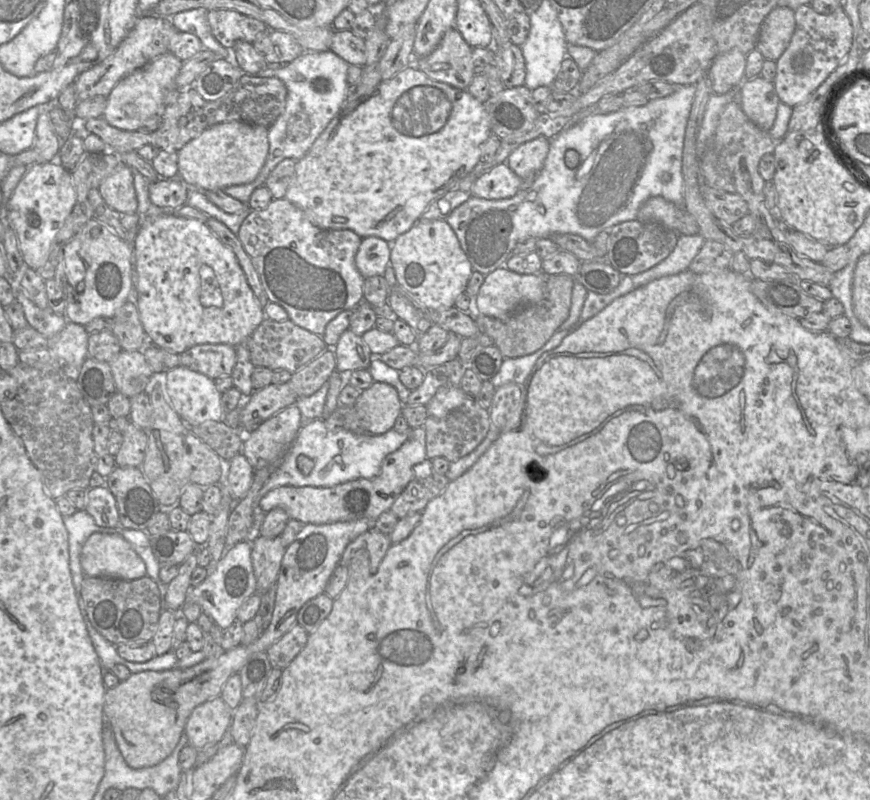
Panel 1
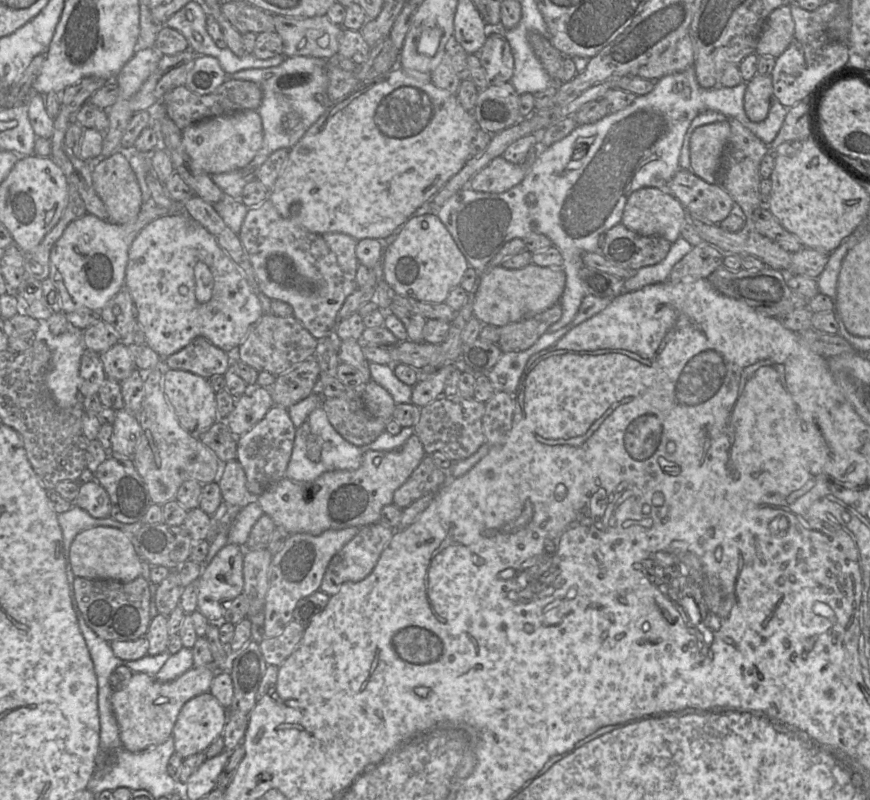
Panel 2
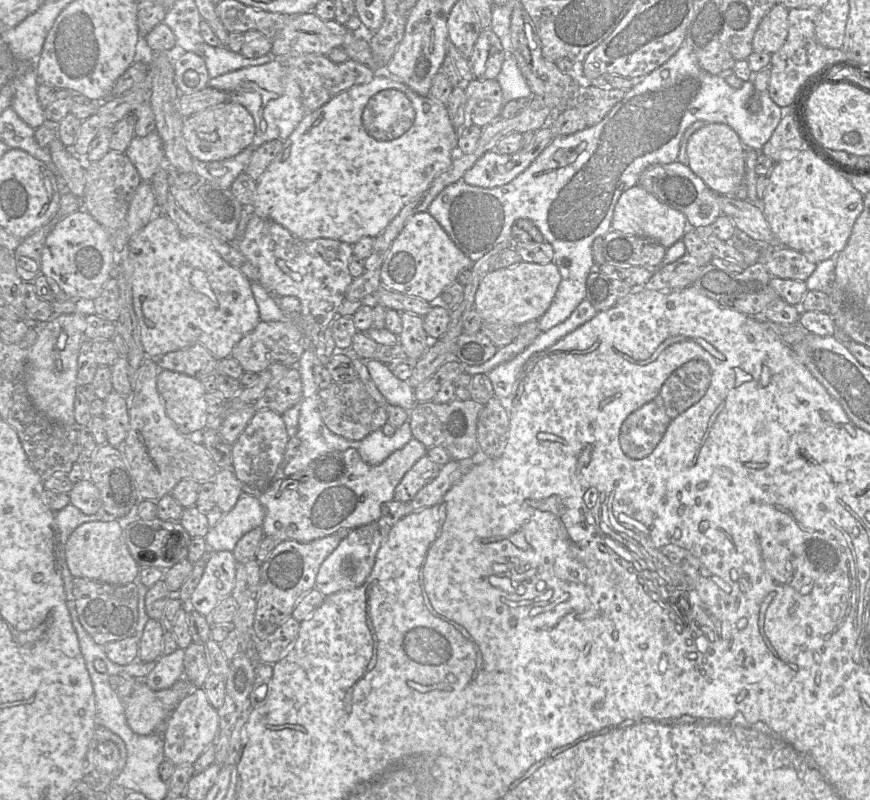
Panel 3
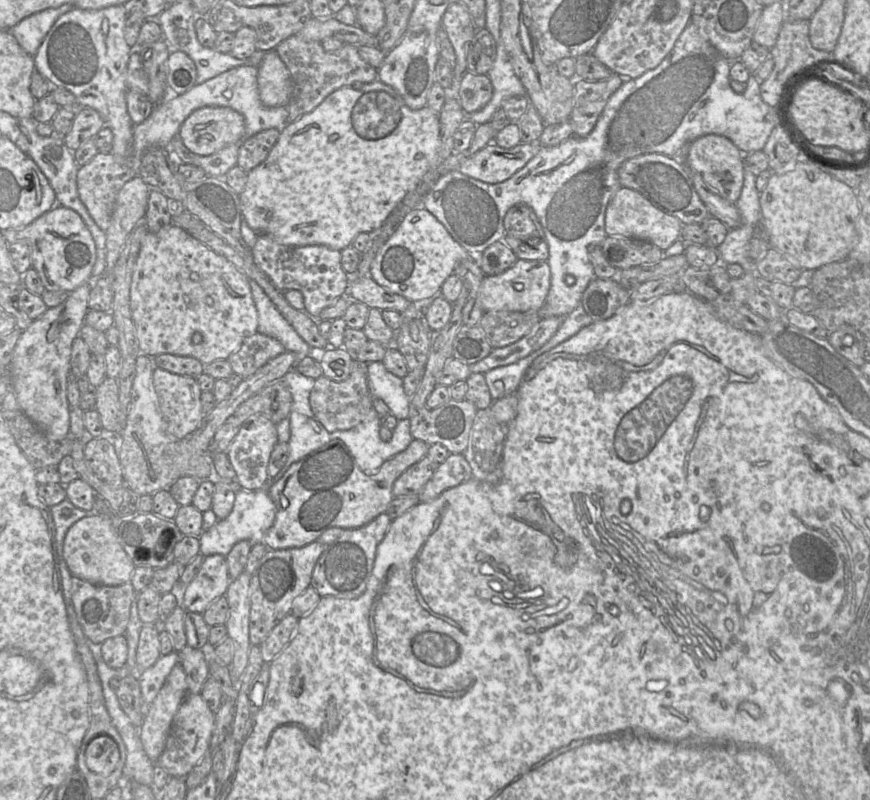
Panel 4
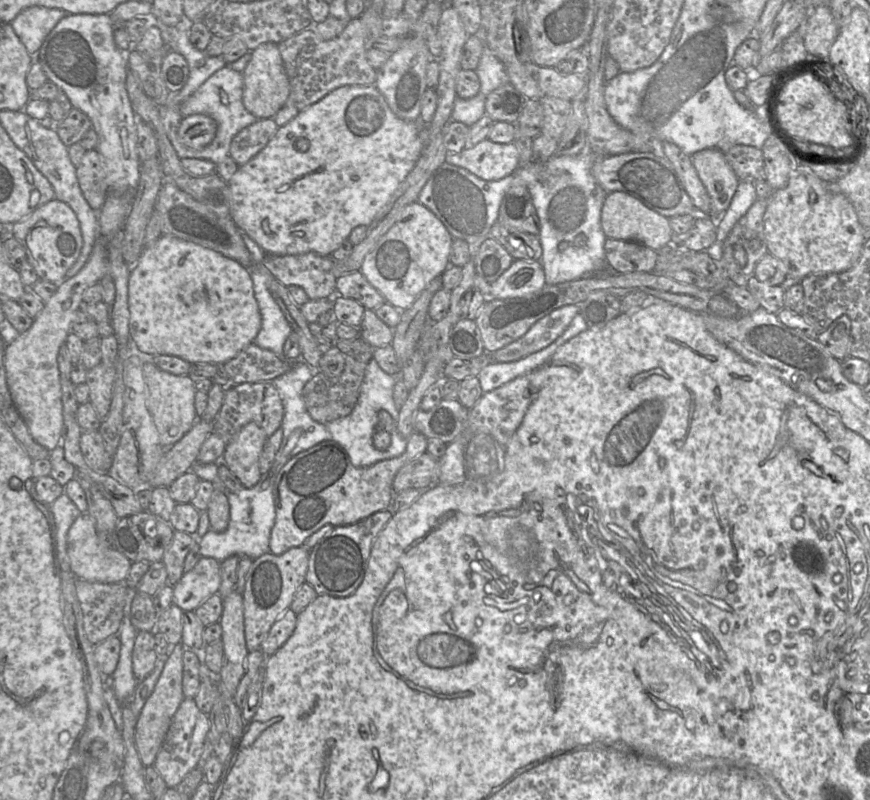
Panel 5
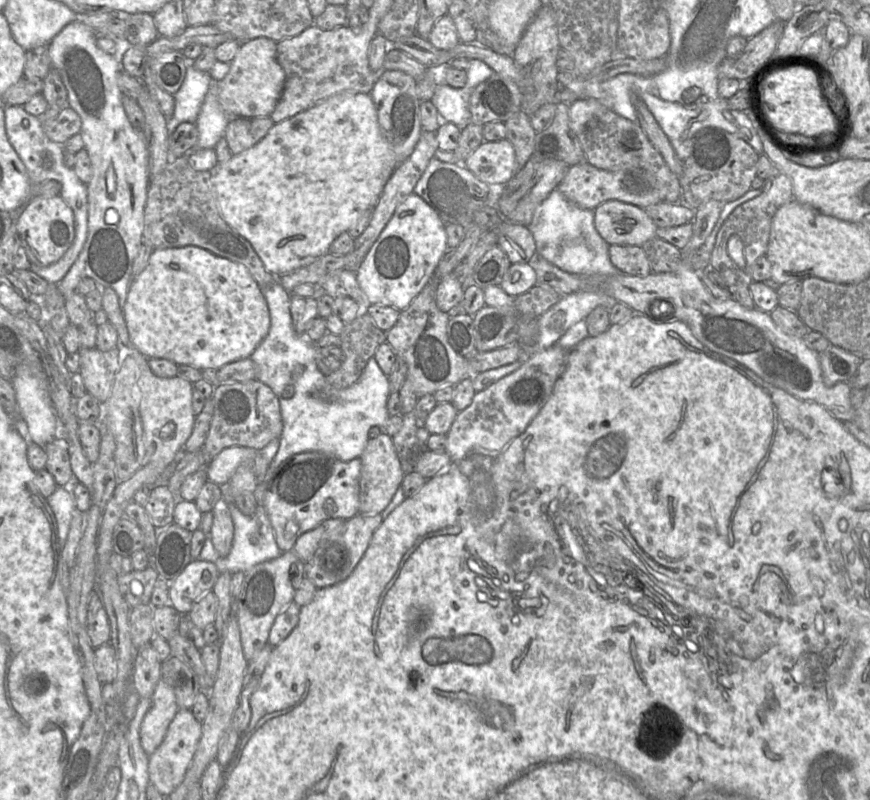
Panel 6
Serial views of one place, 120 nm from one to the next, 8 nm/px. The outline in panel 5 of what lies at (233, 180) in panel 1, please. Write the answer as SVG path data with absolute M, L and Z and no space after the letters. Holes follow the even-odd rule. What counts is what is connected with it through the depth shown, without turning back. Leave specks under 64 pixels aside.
M193 114L181 120L179 137L185 146L200 150L211 143L216 131L217 124L210 116Z

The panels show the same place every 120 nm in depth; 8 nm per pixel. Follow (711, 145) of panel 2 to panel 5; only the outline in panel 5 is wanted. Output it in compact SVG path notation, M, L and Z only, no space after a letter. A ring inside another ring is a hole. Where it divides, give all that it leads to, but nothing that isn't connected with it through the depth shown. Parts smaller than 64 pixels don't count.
M704 149L691 158L711 201L710 217L718 219L730 206L740 181L721 149Z

